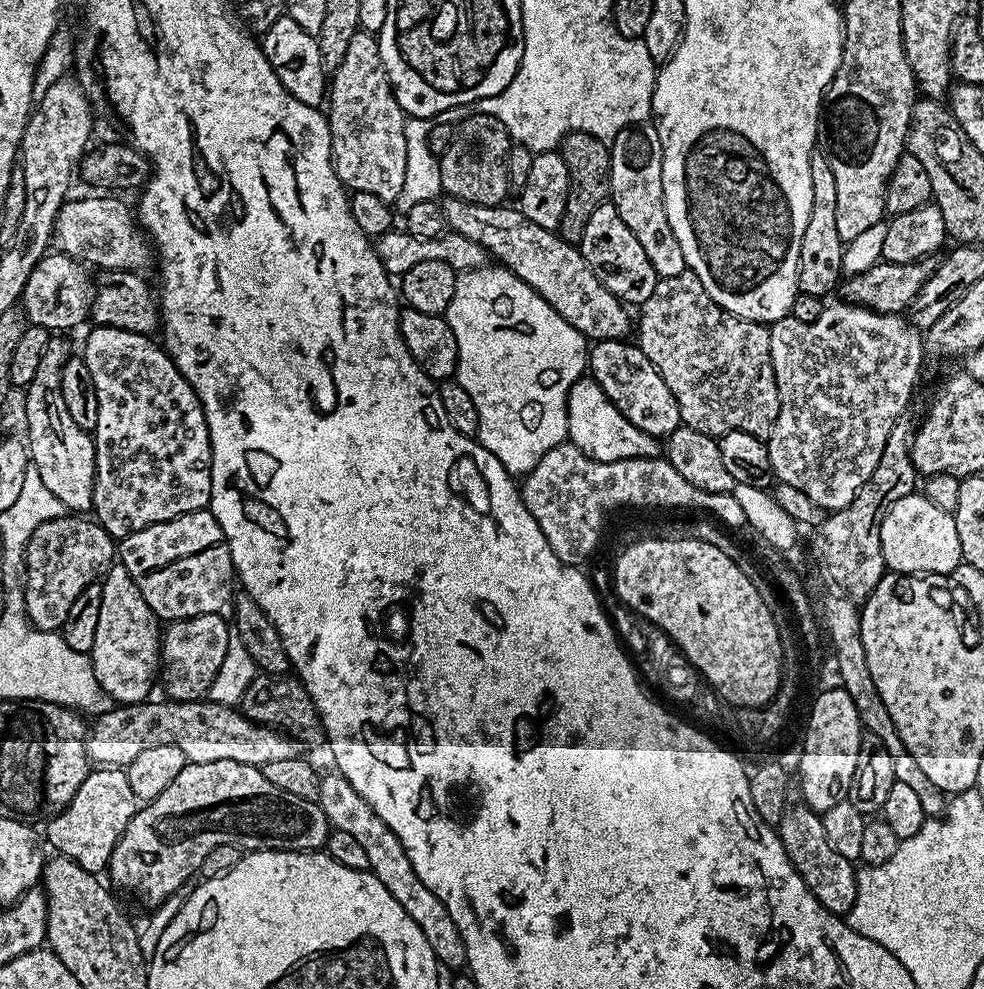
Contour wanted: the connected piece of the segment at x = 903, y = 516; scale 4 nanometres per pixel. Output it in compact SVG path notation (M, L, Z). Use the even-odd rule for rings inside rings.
M913 494L906 498L898 498L898 502L894 502L894 506L890 506L890 510L884 515L882 522L882 530L880 531L882 538L882 554L884 555L884 563L887 571L898 572L901 574L932 574L928 572L937 572L938 575L947 577L951 572L962 563L960 555L960 543L958 542L958 530L956 529L956 517L946 510L938 510L938 506L934 506L934 502L930 502L923 494Z

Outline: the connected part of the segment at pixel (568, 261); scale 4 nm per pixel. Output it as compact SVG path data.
M445 195L439 201L442 214L448 222L447 231L462 234L462 238L470 238L470 242L478 242L488 252L493 261L499 262L509 272L526 282L526 286L533 288L550 307L553 308L574 330L581 332L589 341L624 340L633 331L634 320L628 317L629 309L624 301L617 298L605 284L590 270L586 258L582 258L579 247L568 244L556 232L546 230L542 226L534 226L526 214L522 214L519 207L497 206L487 208L474 202L466 202L462 198Z

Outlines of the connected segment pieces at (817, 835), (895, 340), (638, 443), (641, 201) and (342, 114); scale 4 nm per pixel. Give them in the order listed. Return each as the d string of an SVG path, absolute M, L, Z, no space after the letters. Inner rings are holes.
M803 802L793 803L785 812L782 822L778 826L780 841L802 882L818 898L826 910L830 910L836 916L847 917L848 911L854 906L854 898L858 894L856 885L857 865L851 860L842 858L830 842L826 842L826 826L821 813L814 811Z
M839 302L840 304L829 303L824 312L814 322L796 321L789 314L770 328L770 358L774 366L774 378L778 382L778 398L780 409L778 418L774 422L774 430L766 437L770 462L775 479L781 484L794 486L794 490L802 490L806 498L810 498L818 506L825 510L844 508L858 494L858 490L874 474L878 466L878 458L882 458L882 446L886 446L886 438L890 438L890 430L896 425L896 421L905 415L904 407L916 388L916 379L920 376L920 367L926 361L926 344L921 333L915 324L909 322L903 315L891 312L875 312L869 308L859 308L857 304Z
M591 378L576 380L574 386L568 391L567 420L571 443L578 445L588 457L595 460L628 460L631 457L661 455L662 446L659 439L638 430L632 422L625 419L610 402L610 398L606 398L598 382Z
M655 123L631 124L622 129L610 143L612 149L612 186L610 202L622 214L622 222L630 226L634 238L646 250L646 258L650 258L650 266L654 266L657 277L682 274L688 266L686 258L682 258L682 246L678 246L678 238L674 238L674 230L670 230L670 218L666 218L664 191L662 190L662 142L658 138Z
M357 30L350 38L350 47L342 62L330 76L330 91L326 96L326 115L332 139L332 165L345 188L352 192L375 194L389 202L399 201L402 182L406 179L406 114L400 109L396 89L384 69L379 39L373 33Z

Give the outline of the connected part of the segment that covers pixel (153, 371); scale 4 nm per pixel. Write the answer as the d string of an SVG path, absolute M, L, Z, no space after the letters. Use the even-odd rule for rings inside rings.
M96 326L93 332L84 340L82 355L86 366L90 370L90 378L94 378L94 394L98 394L98 422L94 439L96 442L96 477L94 478L94 498L92 499L92 512L96 523L112 535L113 541L120 541L123 536L142 530L151 524L166 522L170 518L178 518L187 512L199 512L207 509L212 502L212 451L210 450L210 434L206 426L206 414L200 405L198 394L182 378L178 366L159 343L156 344L143 332L131 332L125 328L109 328Z

